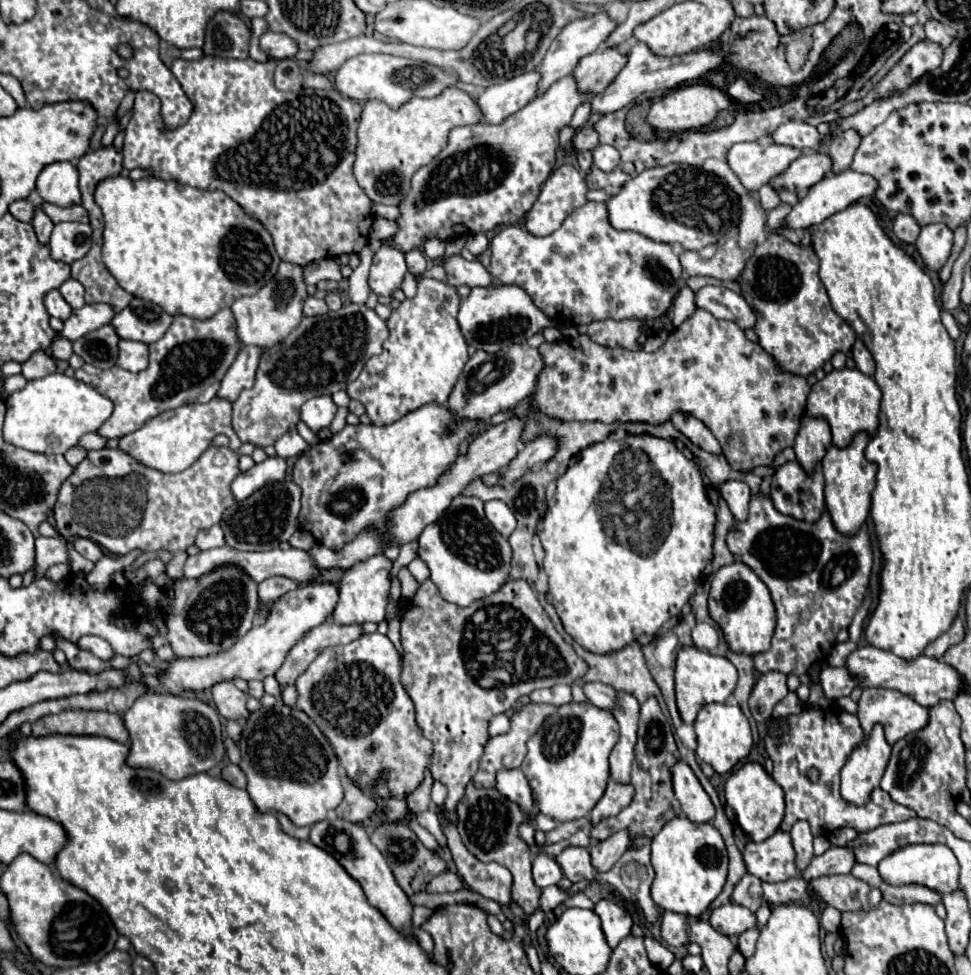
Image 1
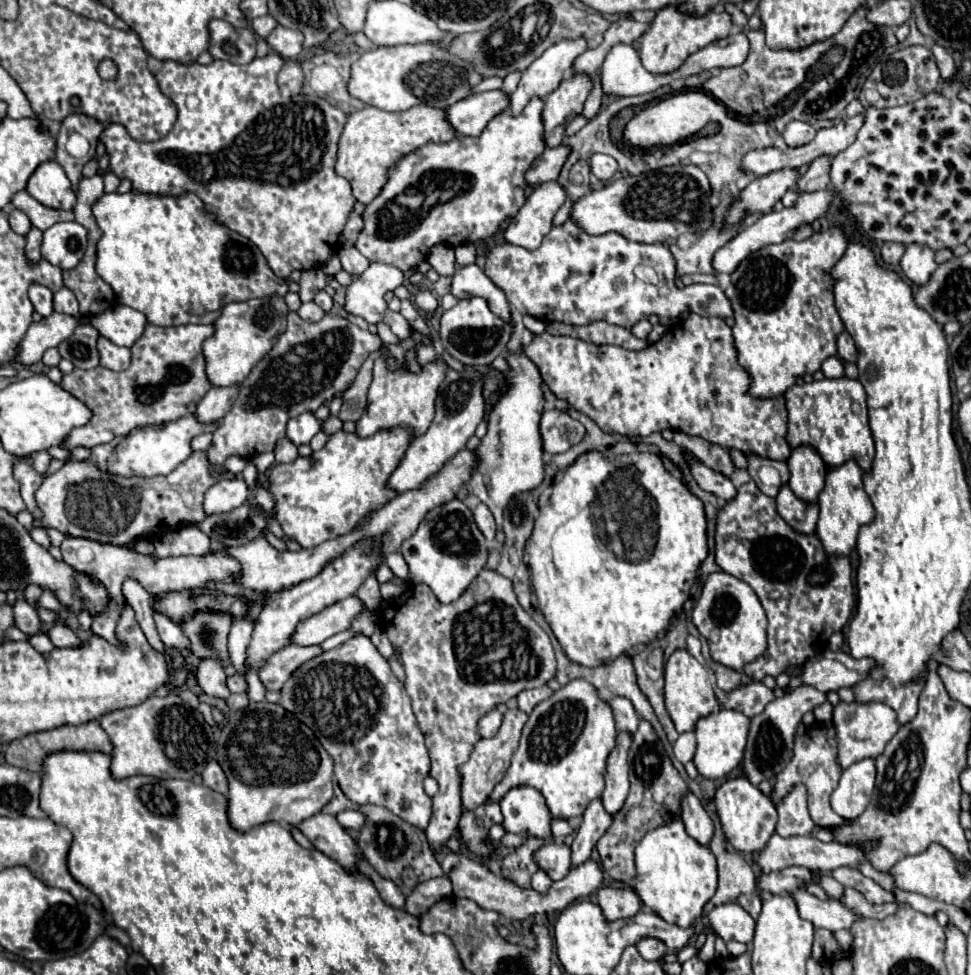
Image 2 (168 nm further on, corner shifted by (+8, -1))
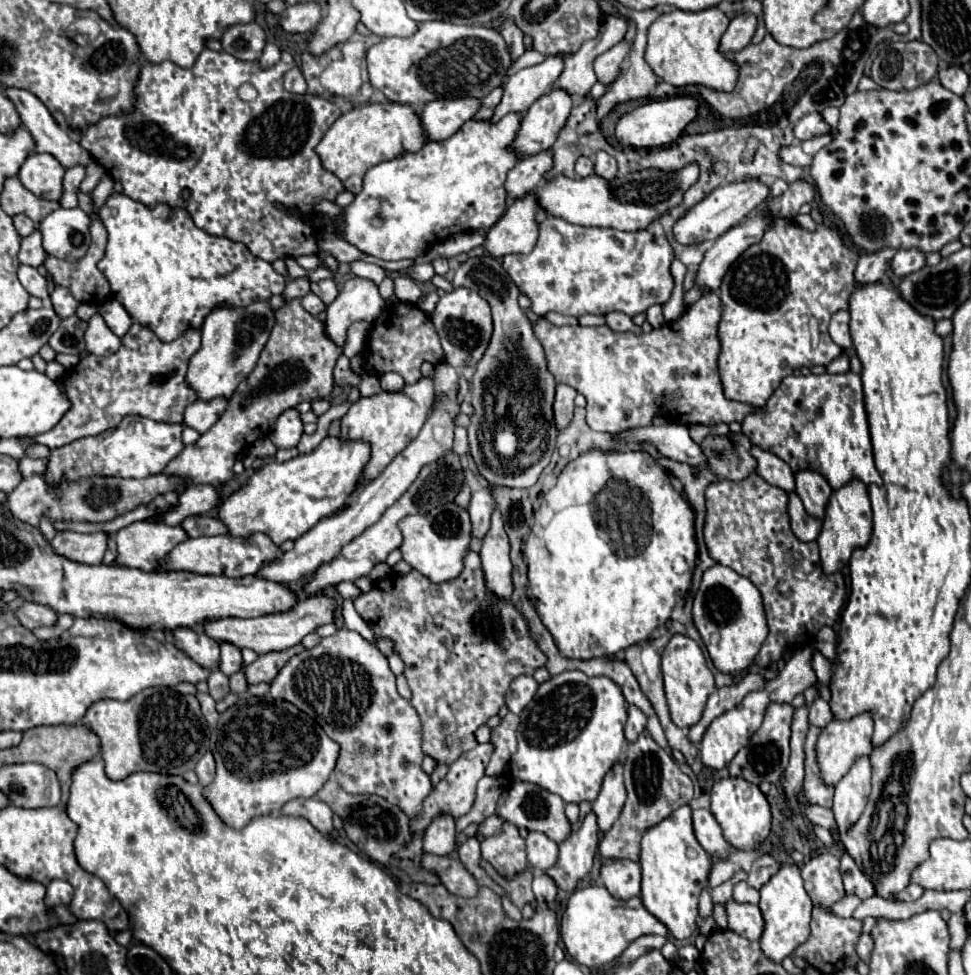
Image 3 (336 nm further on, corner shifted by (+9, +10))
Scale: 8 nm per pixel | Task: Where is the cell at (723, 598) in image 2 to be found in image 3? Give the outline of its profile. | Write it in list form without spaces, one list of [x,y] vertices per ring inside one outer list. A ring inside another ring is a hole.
[[[713,565],[703,573],[701,587],[693,601],[693,623],[703,637],[713,665],[721,673],[743,673],[759,653],[767,637],[763,601],[755,585],[725,565]]]

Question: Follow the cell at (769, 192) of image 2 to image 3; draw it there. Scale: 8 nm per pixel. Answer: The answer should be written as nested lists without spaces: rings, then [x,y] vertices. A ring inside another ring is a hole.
[[[735,181],[731,185],[723,185],[711,191],[703,201],[693,205],[683,217],[677,219],[677,223],[673,225],[673,237],[681,245],[693,245],[693,243],[717,239],[731,227],[739,225],[739,221],[743,221],[749,215],[749,211],[759,209],[759,205],[767,197],[769,197],[769,187],[765,187],[759,181]]]

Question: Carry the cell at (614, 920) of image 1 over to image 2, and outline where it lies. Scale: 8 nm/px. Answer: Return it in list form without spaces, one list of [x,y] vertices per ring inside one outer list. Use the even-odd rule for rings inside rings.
[[[600,888],[596,900],[598,900],[598,906],[602,908],[606,922],[630,918],[640,910],[640,898],[632,888],[624,888],[624,890]]]

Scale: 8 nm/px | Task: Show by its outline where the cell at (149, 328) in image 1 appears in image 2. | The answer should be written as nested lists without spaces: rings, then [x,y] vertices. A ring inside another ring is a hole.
[[[116,304],[108,308],[108,312],[92,316],[90,324],[114,344],[132,346],[144,334],[148,320],[142,312],[128,308],[124,304]]]

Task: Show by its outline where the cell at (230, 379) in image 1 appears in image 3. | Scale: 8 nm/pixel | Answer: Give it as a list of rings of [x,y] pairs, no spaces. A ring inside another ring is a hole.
[[[221,397],[215,401],[199,401],[197,399],[195,403],[191,403],[185,409],[185,425],[199,433],[205,433],[219,421],[225,407],[227,407],[227,401]]]

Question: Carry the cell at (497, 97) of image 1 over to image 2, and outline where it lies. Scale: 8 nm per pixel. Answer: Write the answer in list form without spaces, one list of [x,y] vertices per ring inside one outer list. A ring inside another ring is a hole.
[[[490,90],[482,94],[472,94],[454,106],[450,106],[448,120],[460,136],[480,136],[486,124],[500,112],[508,110],[510,96],[504,90]]]

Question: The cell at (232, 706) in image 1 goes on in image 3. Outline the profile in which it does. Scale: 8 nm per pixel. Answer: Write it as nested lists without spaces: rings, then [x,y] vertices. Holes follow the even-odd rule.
[[[179,627],[173,631],[173,641],[199,665],[211,671],[219,667],[219,643],[207,637],[205,633],[195,633],[189,627]]]

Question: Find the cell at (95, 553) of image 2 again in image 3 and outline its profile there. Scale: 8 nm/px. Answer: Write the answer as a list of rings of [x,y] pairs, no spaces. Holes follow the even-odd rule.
[[[57,531],[57,535],[49,541],[57,555],[63,555],[77,563],[99,565],[103,561],[103,553],[107,549],[105,533],[75,533],[75,531]]]

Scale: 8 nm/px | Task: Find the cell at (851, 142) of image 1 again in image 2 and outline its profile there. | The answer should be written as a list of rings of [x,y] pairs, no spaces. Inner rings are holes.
[[[832,156],[816,158],[800,176],[798,188],[802,192],[814,192],[814,190],[828,188],[830,186],[830,164],[832,164]]]

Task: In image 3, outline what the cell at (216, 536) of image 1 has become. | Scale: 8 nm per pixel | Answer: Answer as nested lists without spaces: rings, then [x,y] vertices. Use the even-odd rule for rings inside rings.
[[[135,521],[117,533],[117,565],[153,571],[159,561],[187,539],[181,527],[169,527],[157,521]]]

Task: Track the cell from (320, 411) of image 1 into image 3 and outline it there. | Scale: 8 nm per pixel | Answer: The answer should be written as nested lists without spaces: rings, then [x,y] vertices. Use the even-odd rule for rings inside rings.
[[[287,409],[287,413],[283,413],[277,423],[275,429],[271,431],[271,441],[277,449],[291,449],[299,443],[303,435],[303,423],[299,419],[299,411],[297,409]]]

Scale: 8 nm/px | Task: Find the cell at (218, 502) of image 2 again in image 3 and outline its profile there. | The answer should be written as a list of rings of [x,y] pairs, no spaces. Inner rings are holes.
[[[193,485],[187,487],[181,495],[177,505],[169,507],[159,519],[165,525],[181,525],[183,519],[191,515],[205,515],[213,507],[219,505],[219,489],[213,485]]]

